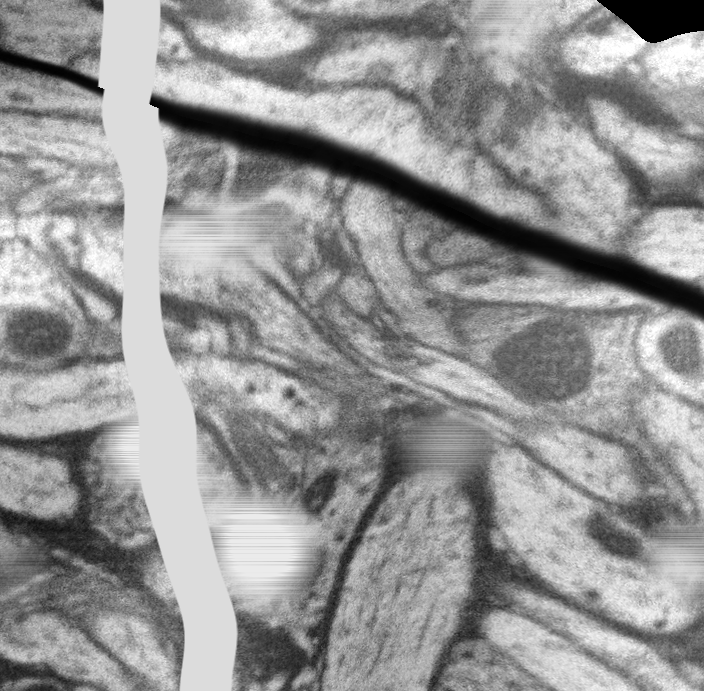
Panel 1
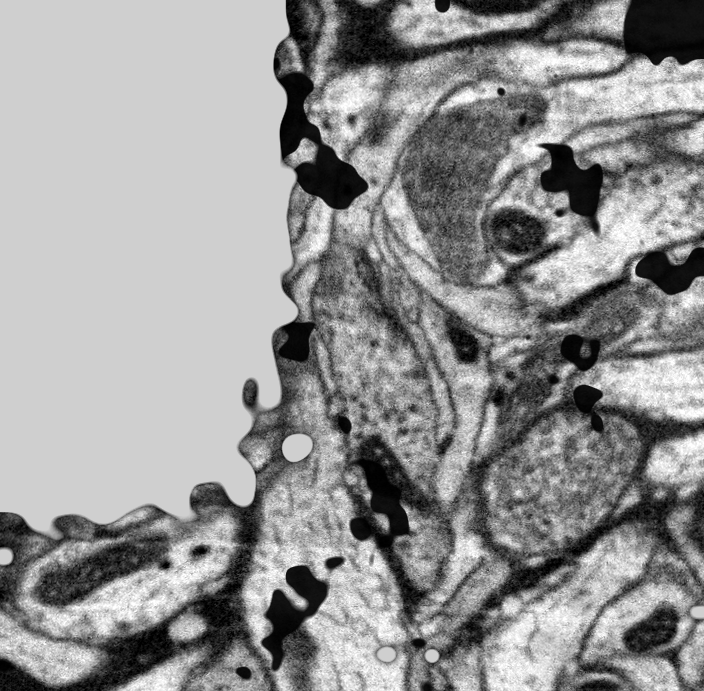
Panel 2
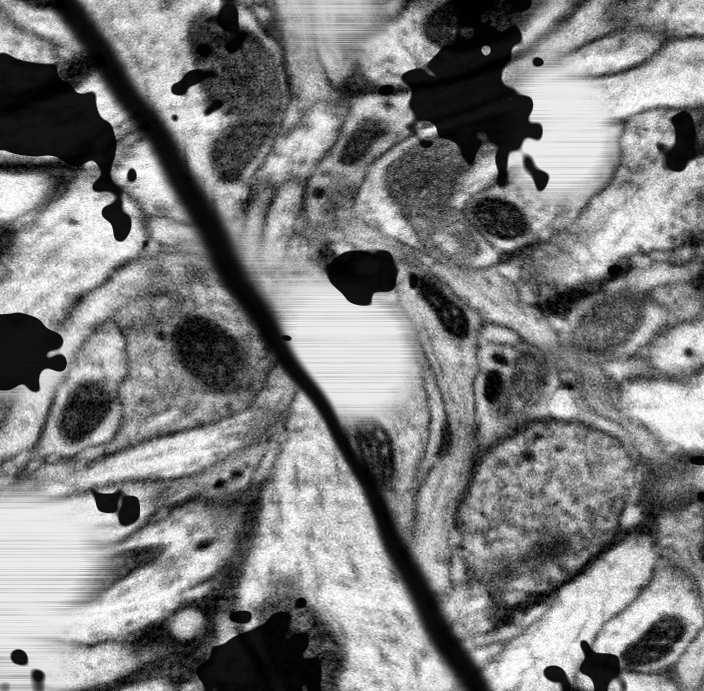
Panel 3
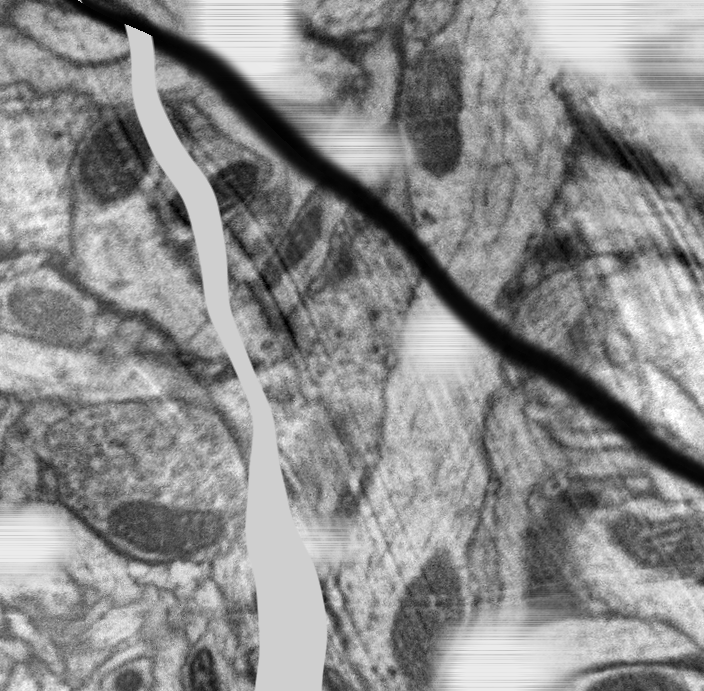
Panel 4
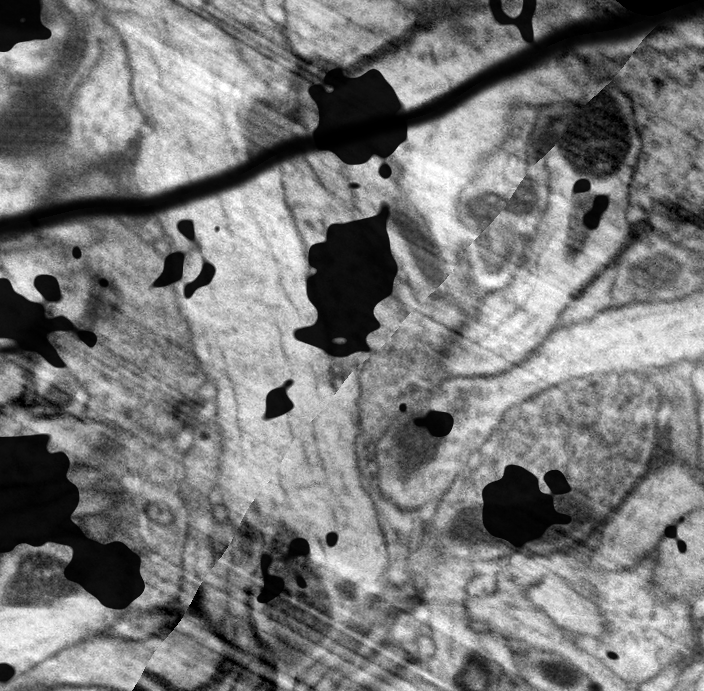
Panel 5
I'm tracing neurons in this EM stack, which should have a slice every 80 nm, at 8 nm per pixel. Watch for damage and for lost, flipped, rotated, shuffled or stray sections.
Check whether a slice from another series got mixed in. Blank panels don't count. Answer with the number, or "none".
none

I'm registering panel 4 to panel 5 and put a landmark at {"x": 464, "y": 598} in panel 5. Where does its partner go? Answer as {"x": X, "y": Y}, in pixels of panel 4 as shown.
{"x": 217, "y": 605}

